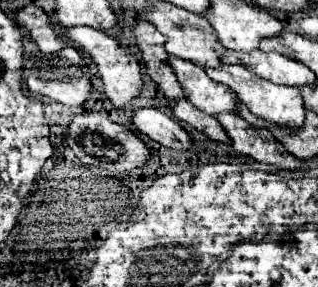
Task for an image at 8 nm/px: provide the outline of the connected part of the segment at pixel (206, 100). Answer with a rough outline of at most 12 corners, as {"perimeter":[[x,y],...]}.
{"perimeter":[[170,57],[188,101],[208,115],[236,113],[238,95],[204,67]]}

